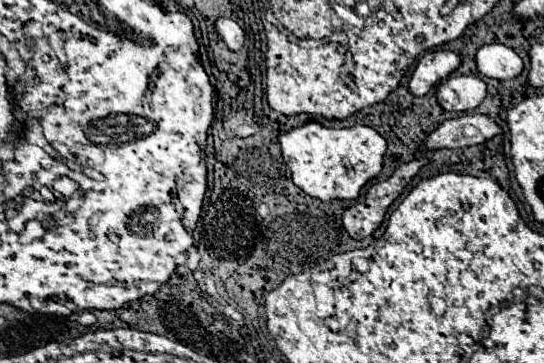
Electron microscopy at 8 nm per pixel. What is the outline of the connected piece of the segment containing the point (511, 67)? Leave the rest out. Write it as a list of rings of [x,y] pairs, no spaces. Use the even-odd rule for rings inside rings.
[[[492,43],[476,51],[476,67],[484,77],[504,81],[520,75],[524,69],[524,63],[510,47]]]

